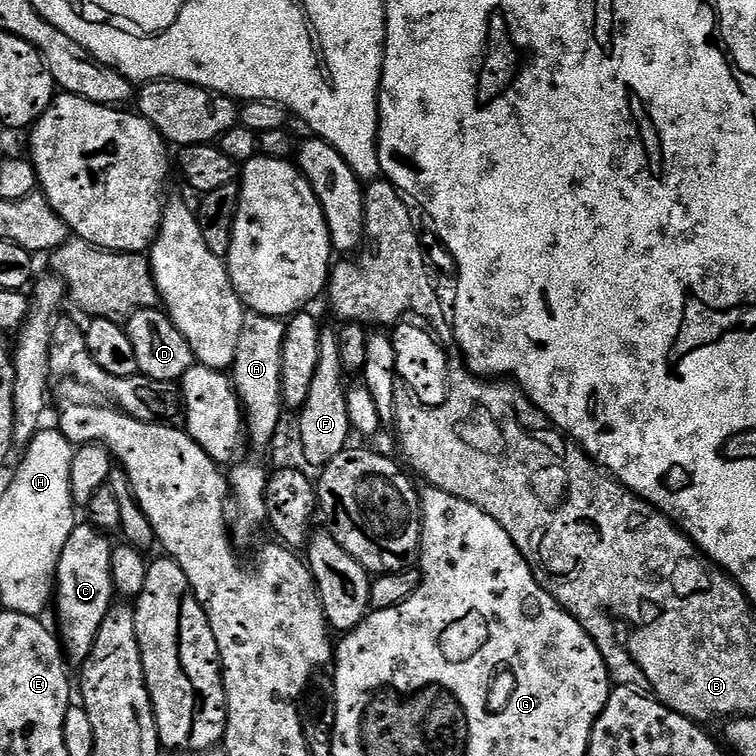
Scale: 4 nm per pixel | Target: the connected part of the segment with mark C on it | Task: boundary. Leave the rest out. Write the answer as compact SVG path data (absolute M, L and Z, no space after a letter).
M77 523L70 534L66 546L62 550L62 558L56 567L56 583L54 585L54 608L60 611L60 628L58 636L62 641L64 655L76 666L83 665L84 659L90 654L94 646L94 638L98 638L98 626L102 626L102 618L106 618L106 610L114 603L114 589L110 574L110 554L114 547L113 541L99 528L92 527L91 523Z

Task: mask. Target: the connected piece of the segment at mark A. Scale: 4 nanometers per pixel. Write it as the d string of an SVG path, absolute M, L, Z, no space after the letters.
M248 312L242 322L242 334L238 338L238 354L230 369L232 385L244 409L246 436L256 448L268 448L280 428L280 415L286 412L282 398L282 342L283 319L257 312Z

